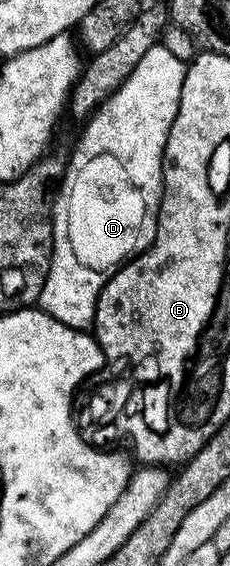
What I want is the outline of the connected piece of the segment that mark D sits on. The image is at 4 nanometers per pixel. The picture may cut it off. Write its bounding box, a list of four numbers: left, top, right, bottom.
[37,45,186,331]

